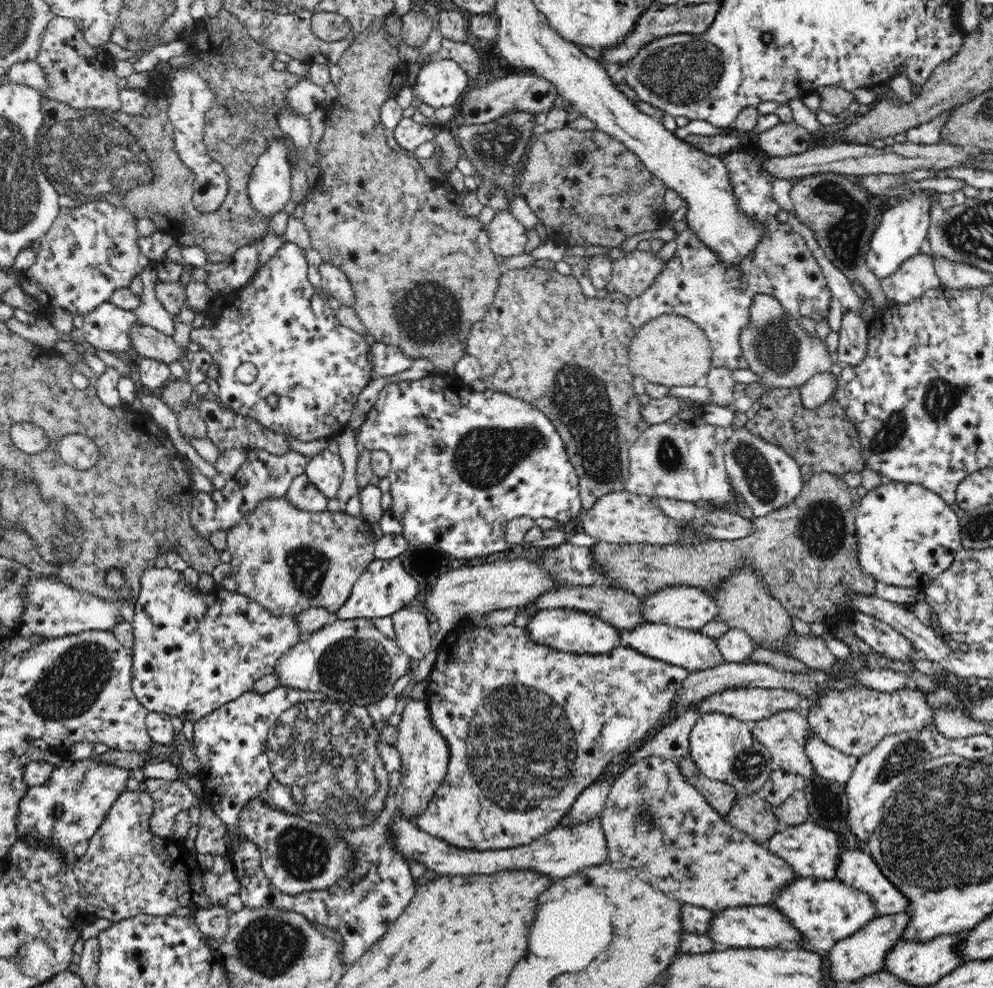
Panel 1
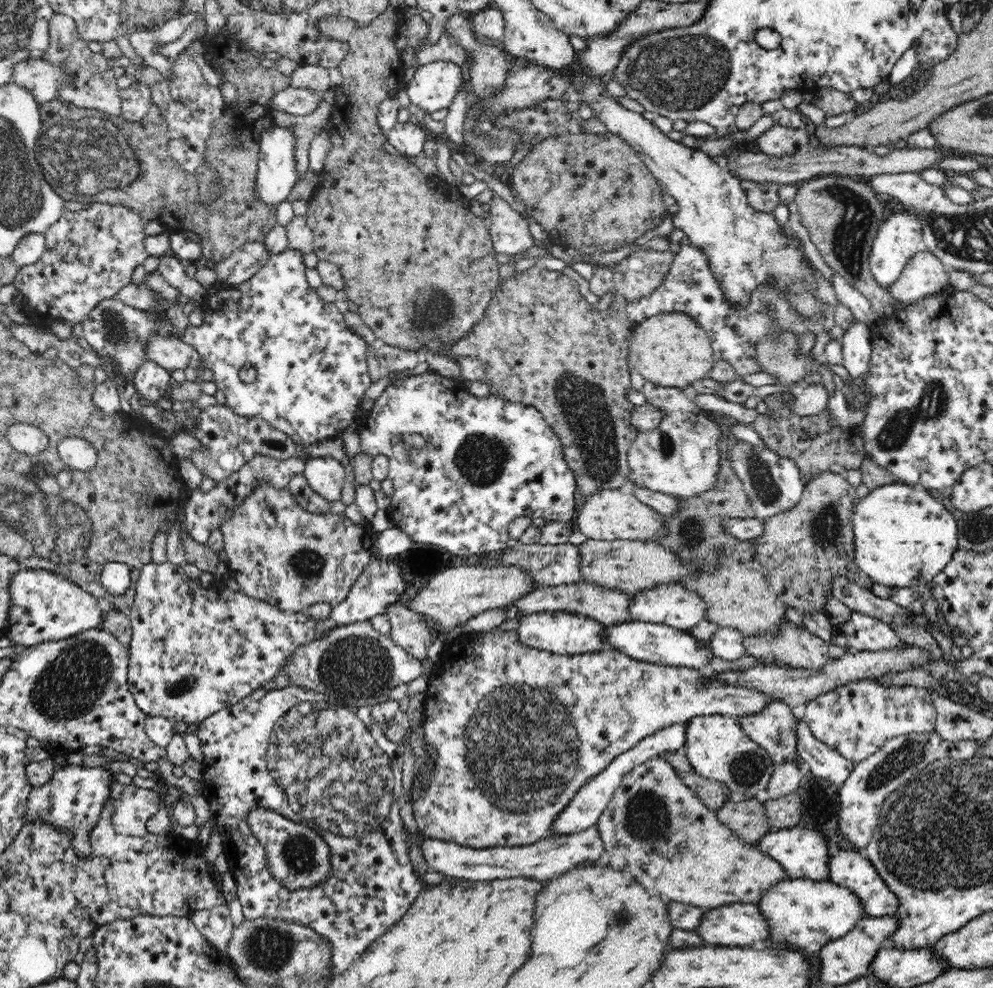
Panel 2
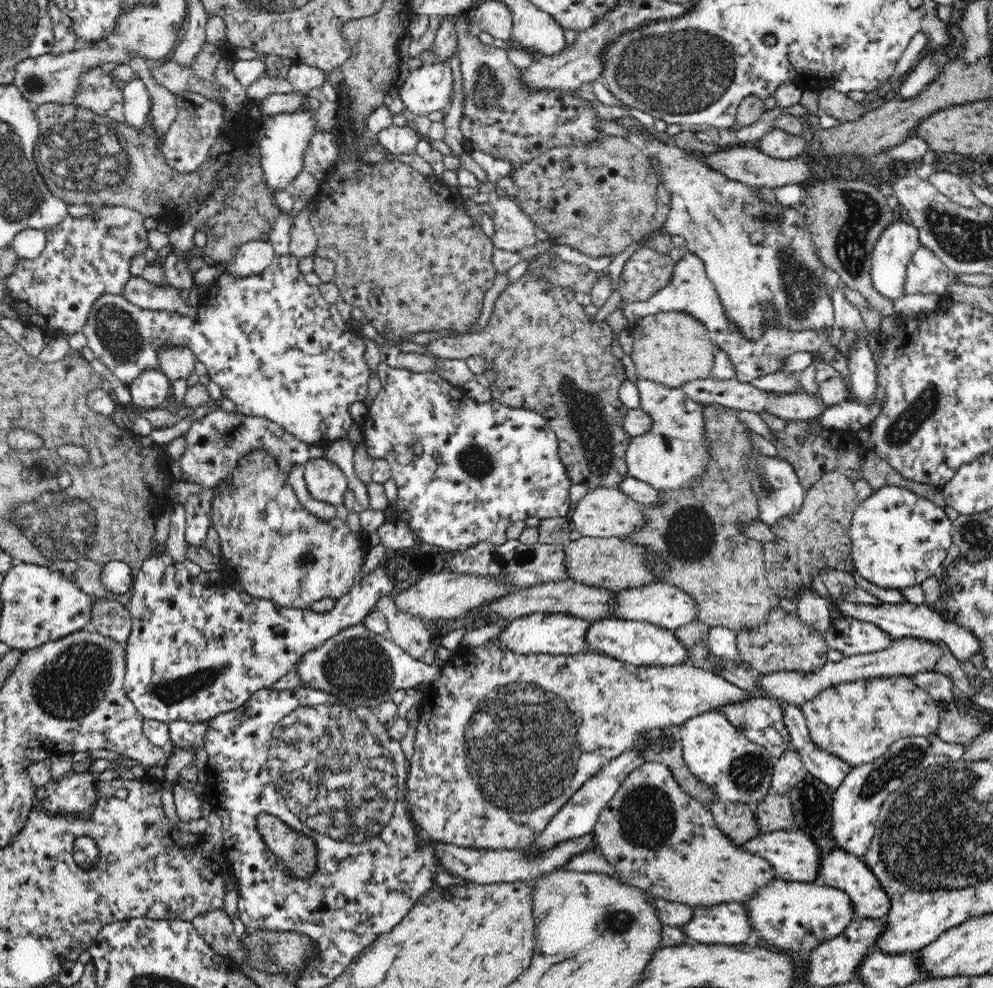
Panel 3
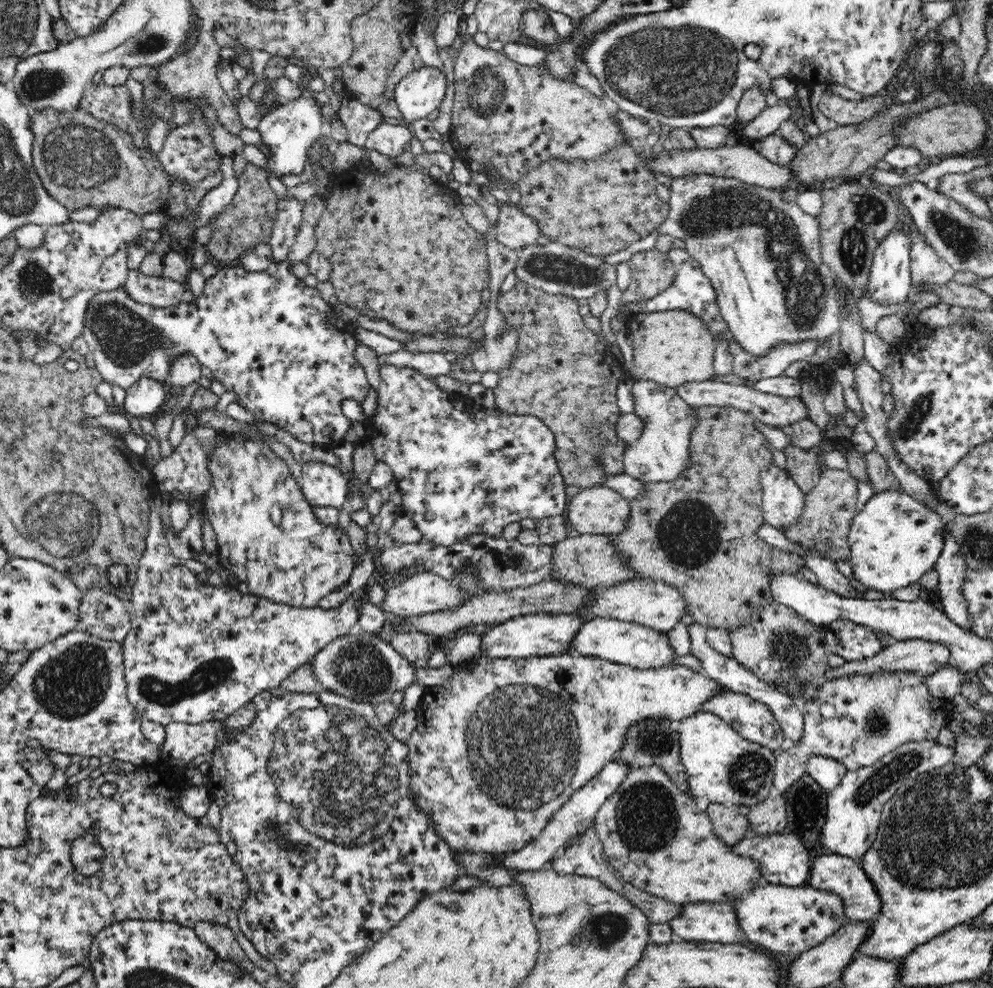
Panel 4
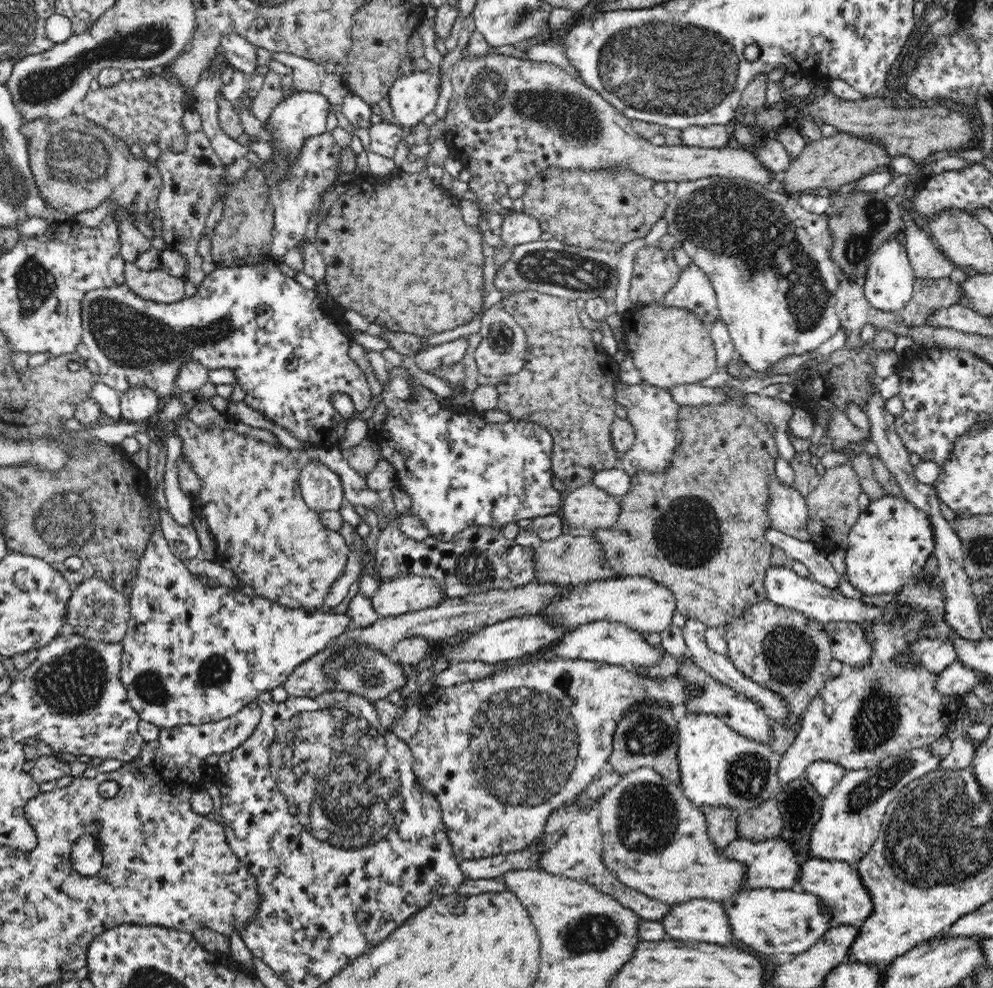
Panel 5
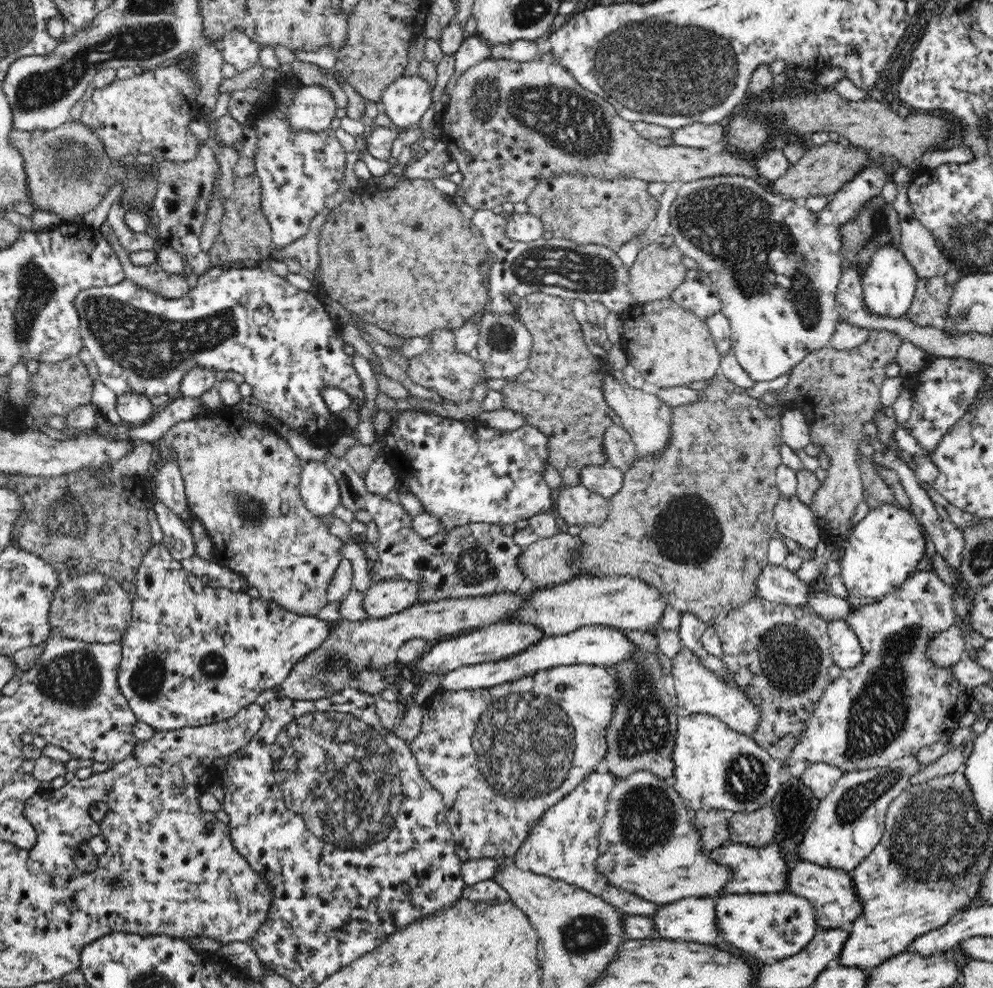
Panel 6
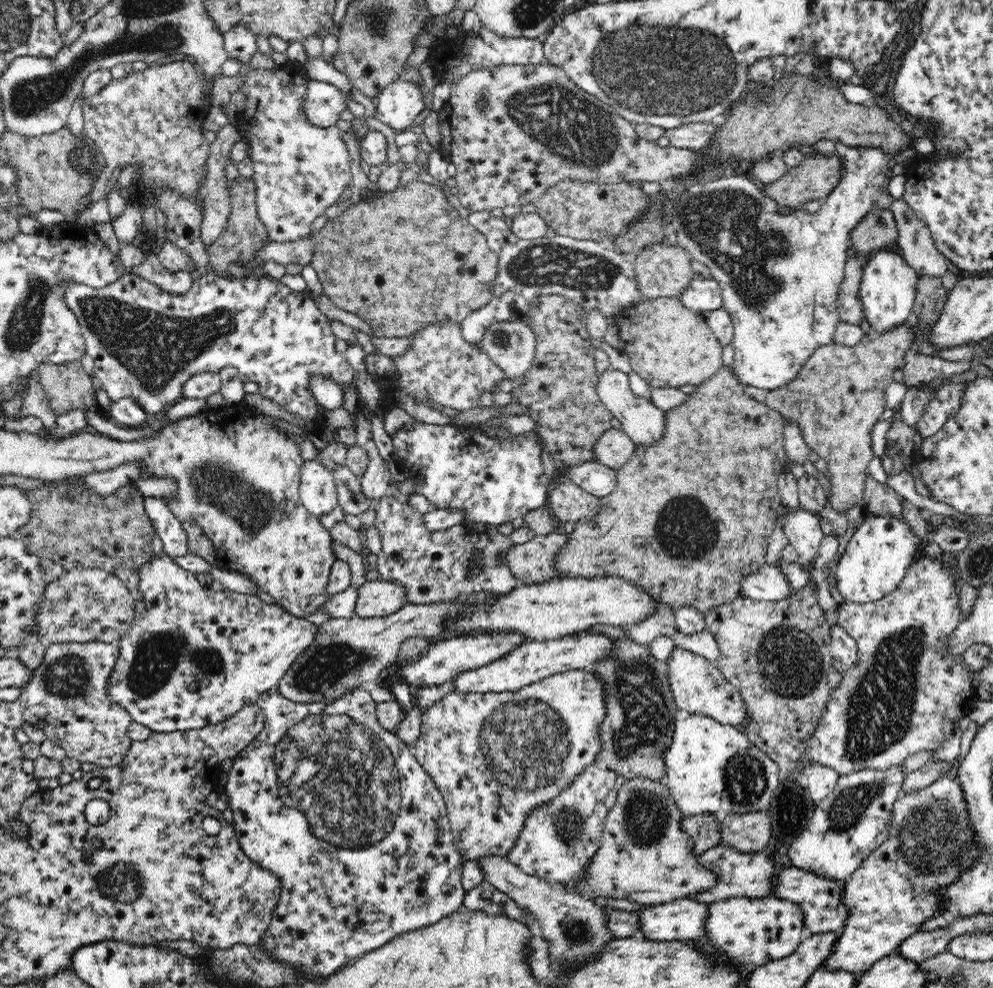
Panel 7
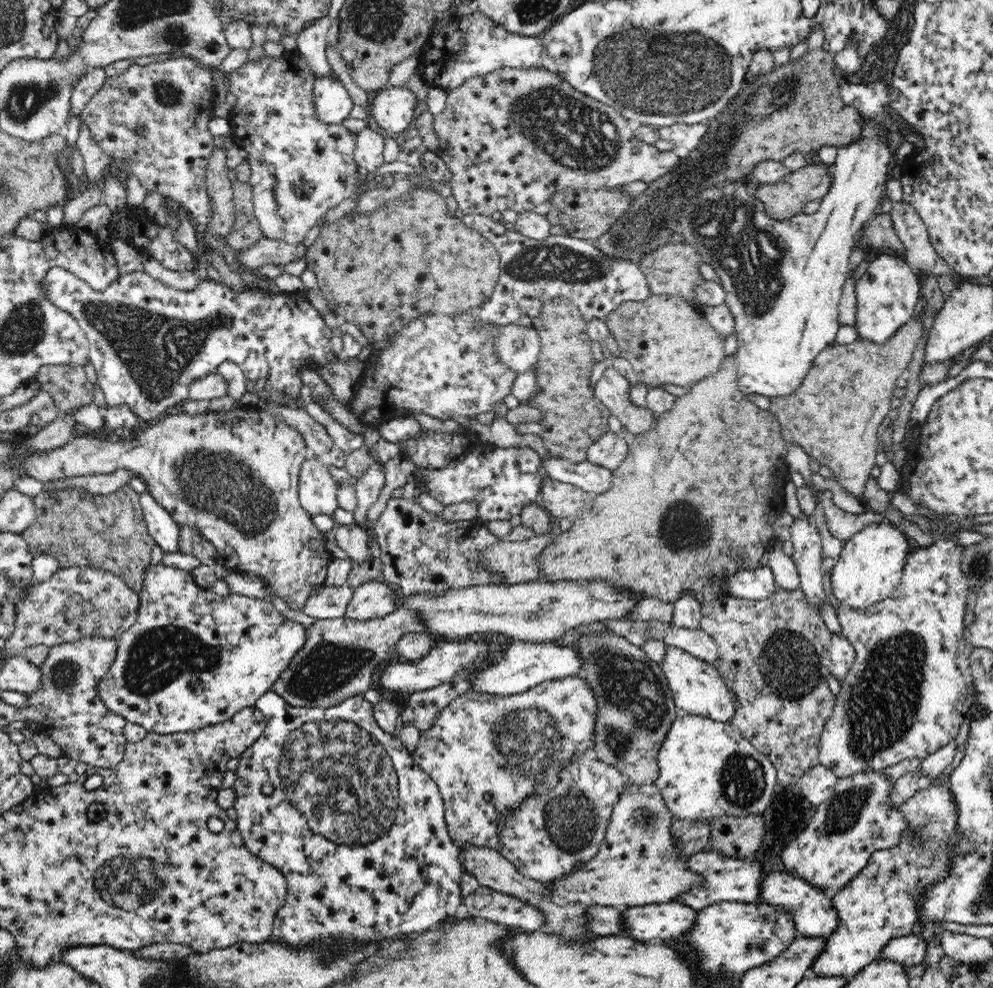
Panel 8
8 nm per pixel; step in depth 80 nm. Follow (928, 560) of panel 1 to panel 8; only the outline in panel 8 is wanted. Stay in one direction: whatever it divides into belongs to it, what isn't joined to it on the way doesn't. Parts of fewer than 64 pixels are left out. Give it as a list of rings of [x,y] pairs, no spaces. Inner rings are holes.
[[[888,520],[865,526],[849,538],[834,562],[830,583],[836,601],[851,610],[864,610],[893,595],[903,578],[904,562],[914,545]]]

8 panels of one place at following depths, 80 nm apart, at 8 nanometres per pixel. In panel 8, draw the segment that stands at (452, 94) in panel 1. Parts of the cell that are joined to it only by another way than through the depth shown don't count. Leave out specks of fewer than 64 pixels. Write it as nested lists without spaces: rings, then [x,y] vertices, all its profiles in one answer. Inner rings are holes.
[[[386,87],[378,93],[370,96],[367,107],[368,115],[374,119],[371,127],[380,128],[388,134],[396,134],[406,131],[414,123],[414,109],[418,106],[418,100],[406,87]]]

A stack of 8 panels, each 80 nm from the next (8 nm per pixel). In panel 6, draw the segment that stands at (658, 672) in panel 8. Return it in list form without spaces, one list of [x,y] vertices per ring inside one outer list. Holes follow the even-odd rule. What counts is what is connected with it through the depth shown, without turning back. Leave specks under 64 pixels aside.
[[[635,646],[634,655],[622,664],[612,666],[608,673],[618,678],[616,685],[620,687],[620,698],[615,705],[614,717],[606,728],[606,745],[608,750],[604,754],[608,770],[618,779],[626,778],[639,770],[646,770],[661,779],[671,780],[674,772],[674,761],[672,761],[672,750],[674,750],[677,716],[672,705],[664,683],[662,670],[658,655],[647,652],[640,646]],[[622,666],[622,668],[620,668]],[[630,690],[630,696],[628,696]]]

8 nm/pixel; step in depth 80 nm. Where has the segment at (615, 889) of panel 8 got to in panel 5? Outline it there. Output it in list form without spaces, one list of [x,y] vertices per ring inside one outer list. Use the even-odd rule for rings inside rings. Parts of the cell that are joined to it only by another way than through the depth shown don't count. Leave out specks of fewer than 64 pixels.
[[[639,768],[622,775],[599,802],[599,829],[602,835],[602,863],[622,885],[640,891],[657,901],[673,905],[694,898],[721,902],[743,888],[744,865],[723,858],[706,833],[706,821],[700,807],[684,795],[679,784],[662,777],[654,769]]]

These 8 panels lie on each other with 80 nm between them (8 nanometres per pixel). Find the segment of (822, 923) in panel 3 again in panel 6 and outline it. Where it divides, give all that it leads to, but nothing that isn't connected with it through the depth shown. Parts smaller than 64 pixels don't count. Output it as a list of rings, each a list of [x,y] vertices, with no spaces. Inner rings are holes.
[[[786,892],[720,896],[716,903],[716,927],[723,943],[734,946],[750,960],[782,960],[798,954],[821,928],[814,921],[814,907],[808,899]]]

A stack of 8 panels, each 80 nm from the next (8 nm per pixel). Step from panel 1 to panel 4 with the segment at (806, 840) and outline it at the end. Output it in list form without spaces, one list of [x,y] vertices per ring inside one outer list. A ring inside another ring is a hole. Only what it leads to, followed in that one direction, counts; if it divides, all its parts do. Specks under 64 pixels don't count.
[[[792,832],[774,833],[770,836],[747,835],[740,842],[730,846],[733,854],[743,858],[750,858],[758,863],[760,869],[760,882],[791,887],[802,887],[810,876],[810,858],[798,835]]]

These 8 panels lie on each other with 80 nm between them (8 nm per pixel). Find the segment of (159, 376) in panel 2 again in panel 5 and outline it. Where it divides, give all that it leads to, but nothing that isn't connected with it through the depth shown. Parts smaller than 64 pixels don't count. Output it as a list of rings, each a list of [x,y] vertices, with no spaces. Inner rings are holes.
[[[136,387],[120,393],[120,410],[125,422],[142,422],[164,406],[163,400],[148,387]]]

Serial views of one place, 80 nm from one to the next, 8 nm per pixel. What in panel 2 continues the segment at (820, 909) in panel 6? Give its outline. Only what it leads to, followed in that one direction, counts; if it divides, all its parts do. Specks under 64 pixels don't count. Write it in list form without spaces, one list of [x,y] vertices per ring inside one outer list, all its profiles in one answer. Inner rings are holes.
[[[846,850],[833,852],[828,860],[828,881],[838,886],[848,887],[862,903],[865,916],[881,917],[884,915],[894,916],[898,908],[898,897],[890,891],[884,879],[878,875],[874,865],[865,858],[863,852]]]

